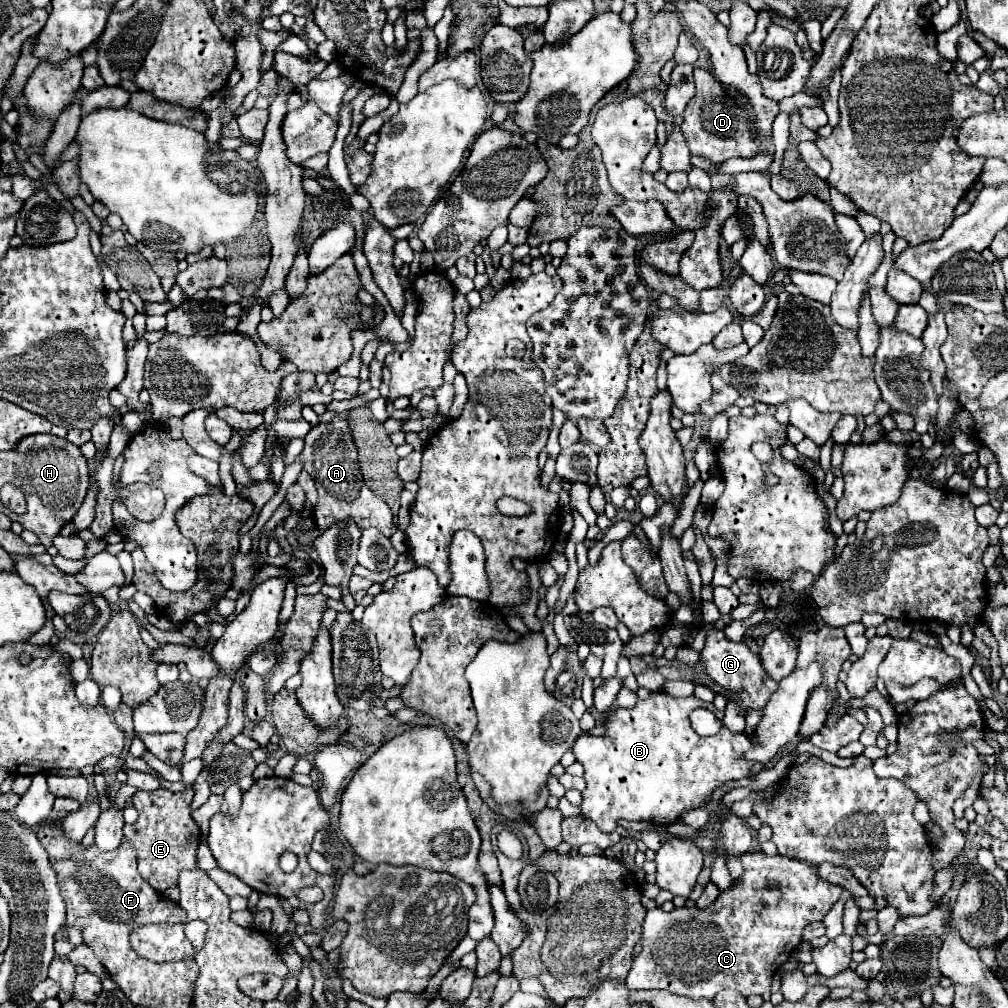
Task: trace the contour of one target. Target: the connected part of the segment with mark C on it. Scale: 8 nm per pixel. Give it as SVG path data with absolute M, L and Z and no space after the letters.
M748 851L740 857L744 875L718 899L706 907L682 907L670 913L662 909L650 909L642 923L642 953L634 959L626 977L628 989L664 989L690 999L714 999L724 989L734 989L744 997L764 995L772 989L774 975L792 957L794 949L802 943L802 933L812 921L822 921L830 907L840 897L840 887L820 879L810 863L788 859L782 855L768 857L762 851Z

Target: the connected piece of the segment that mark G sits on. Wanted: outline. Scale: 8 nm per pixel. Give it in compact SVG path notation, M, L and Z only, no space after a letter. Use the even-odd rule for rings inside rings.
M710 631L706 635L706 645L700 651L700 655L702 655L700 663L702 663L704 673L710 675L724 689L730 689L740 695L740 699L738 697L732 697L732 699L742 709L742 713L746 713L746 709L762 709L768 703L770 695L778 689L778 683L774 683L766 675L760 659L756 655L752 655L752 651L744 643L728 641L722 631Z

